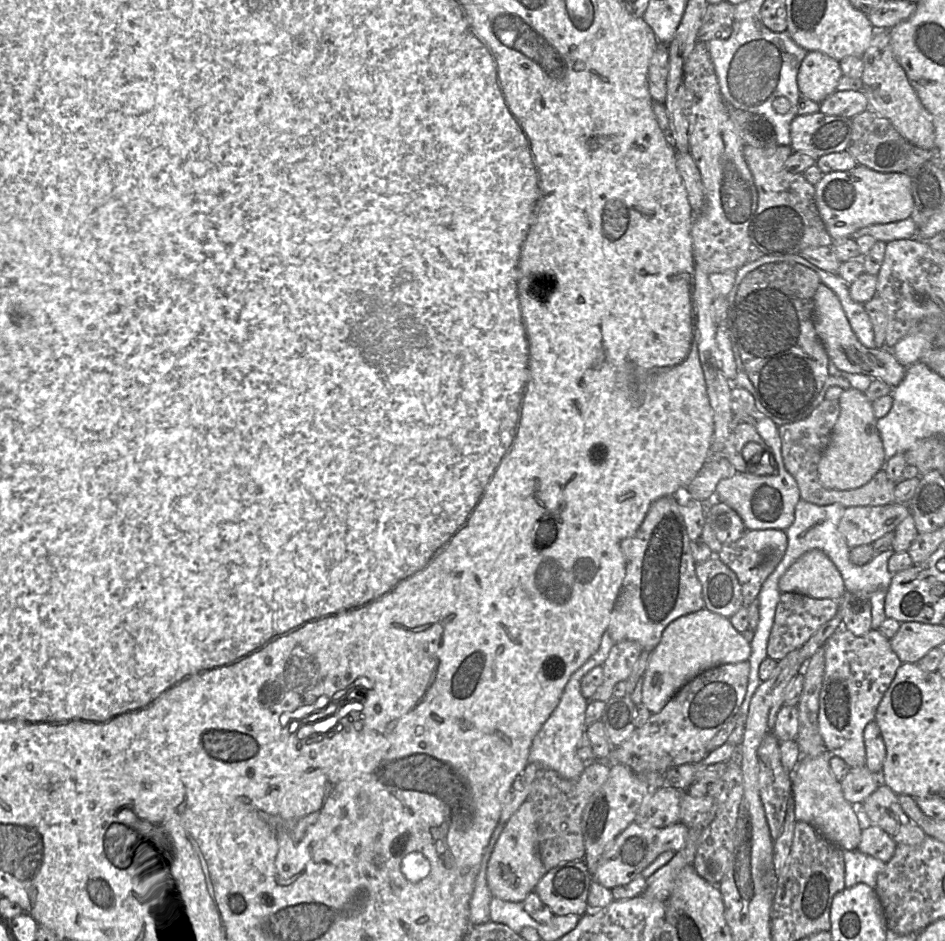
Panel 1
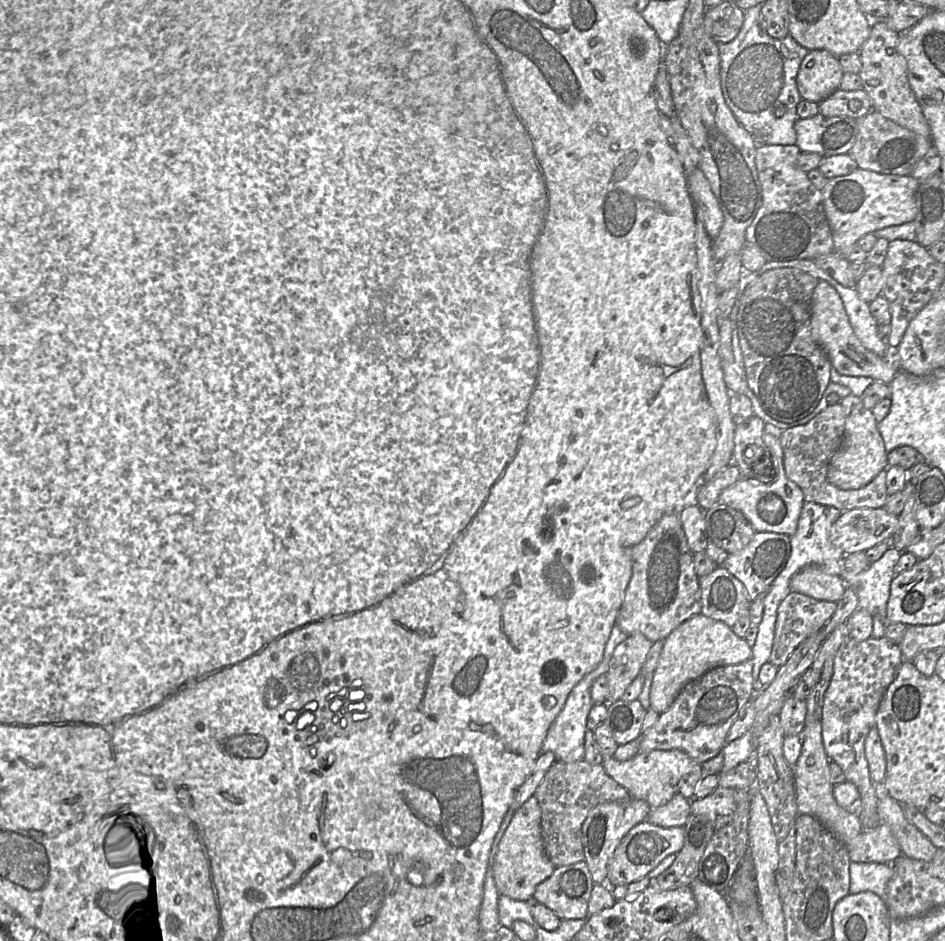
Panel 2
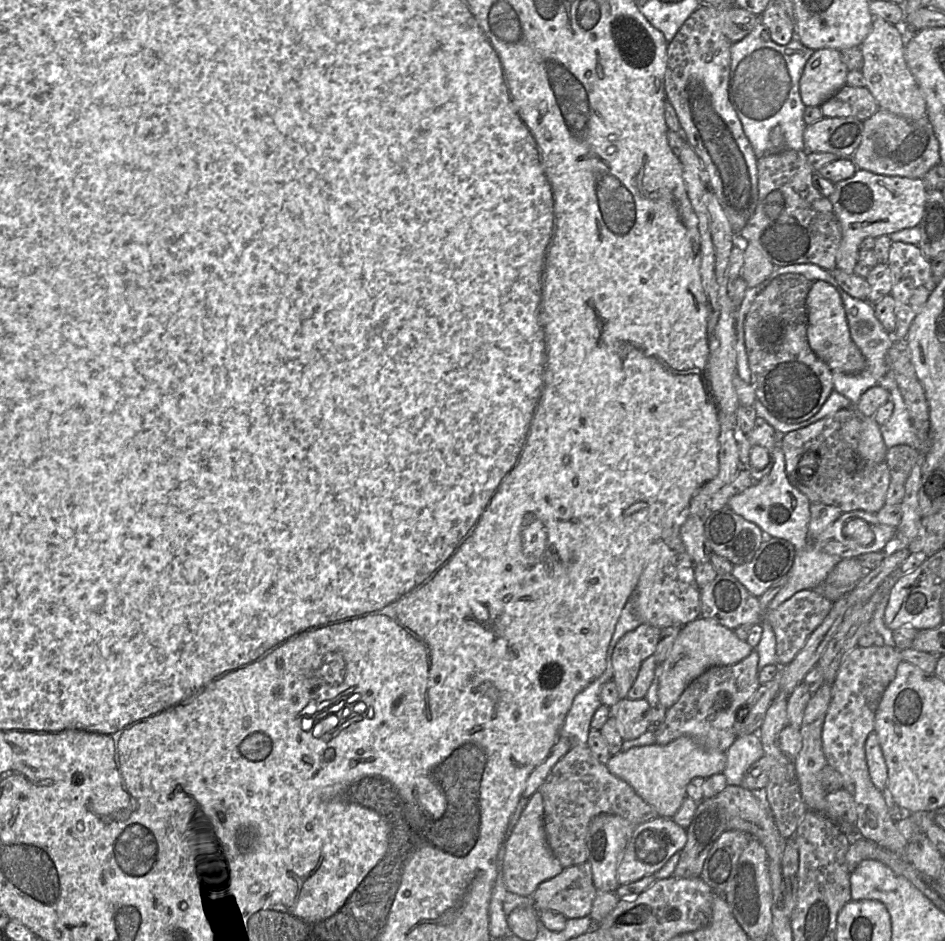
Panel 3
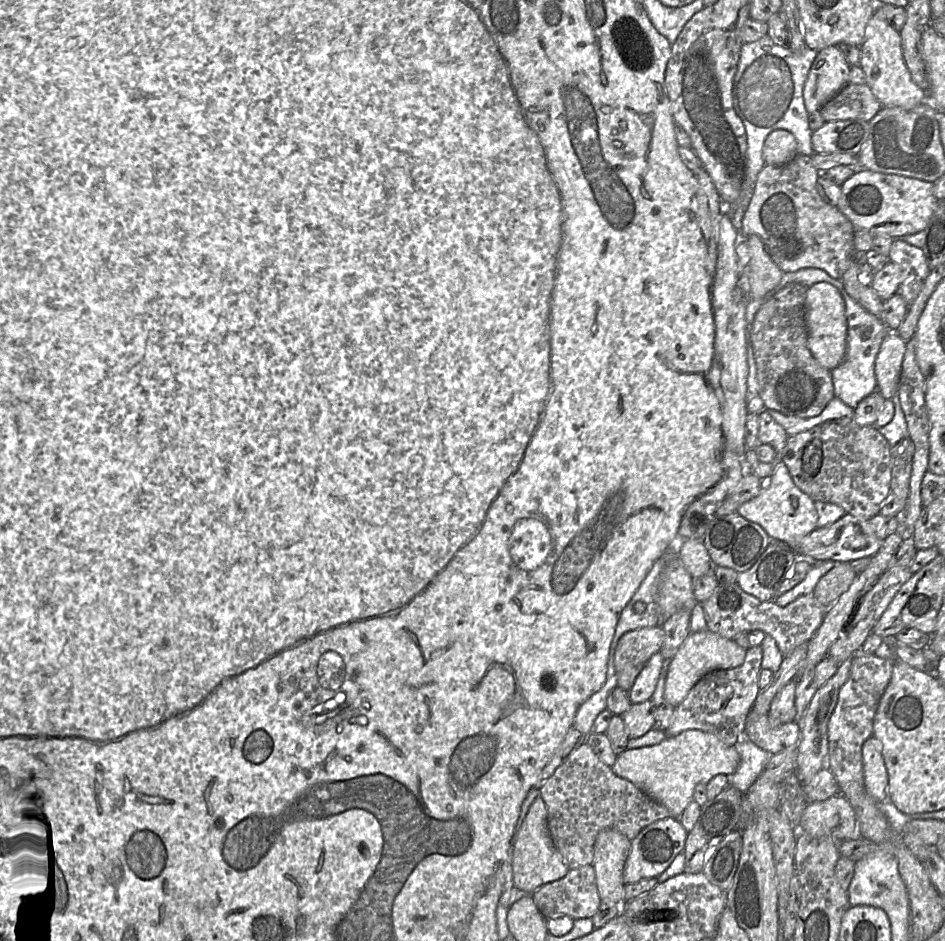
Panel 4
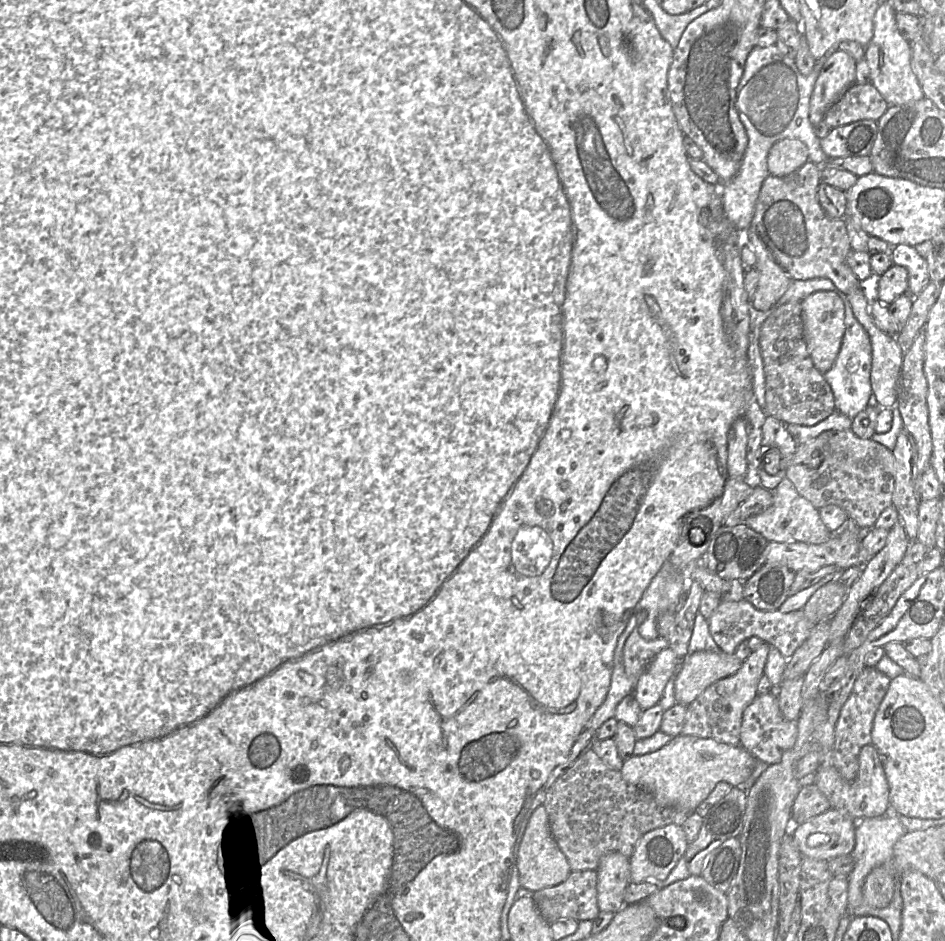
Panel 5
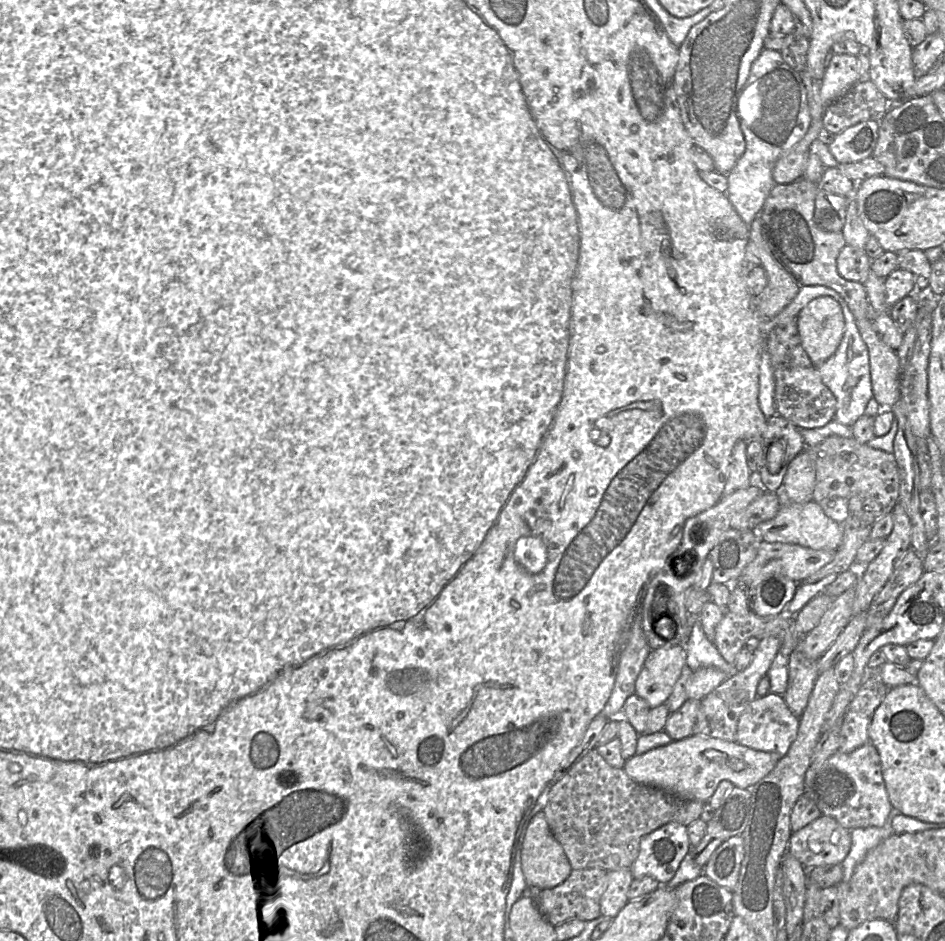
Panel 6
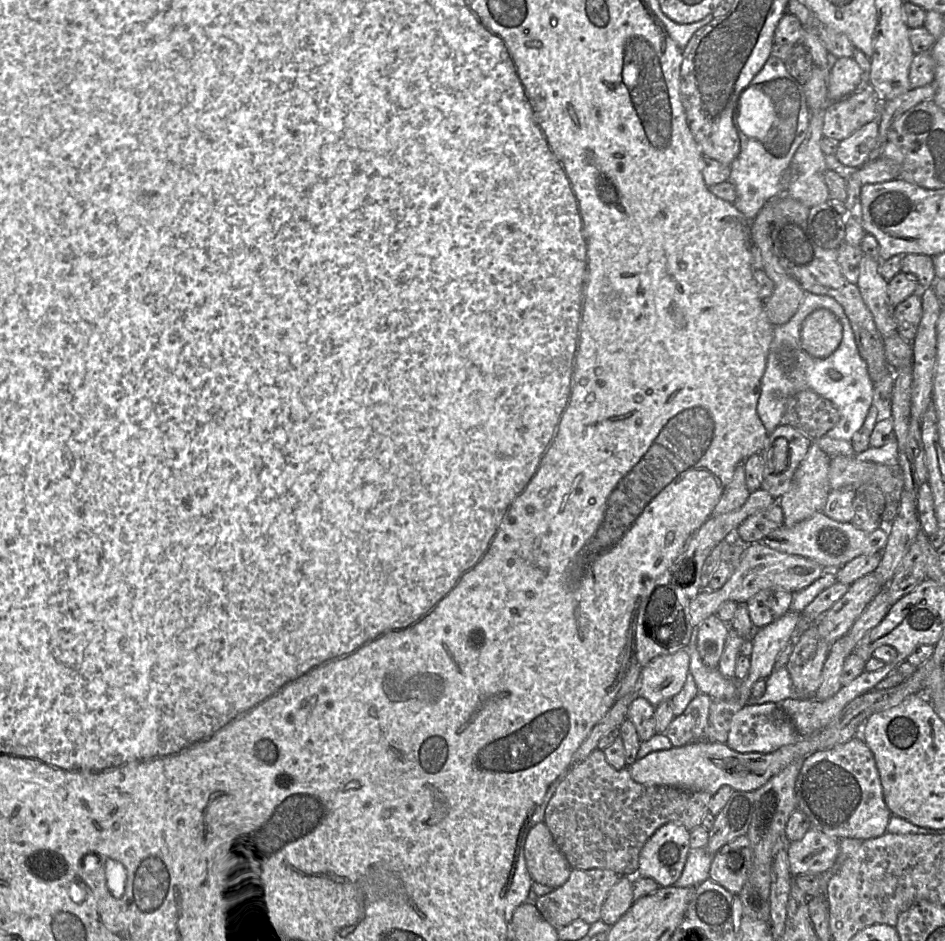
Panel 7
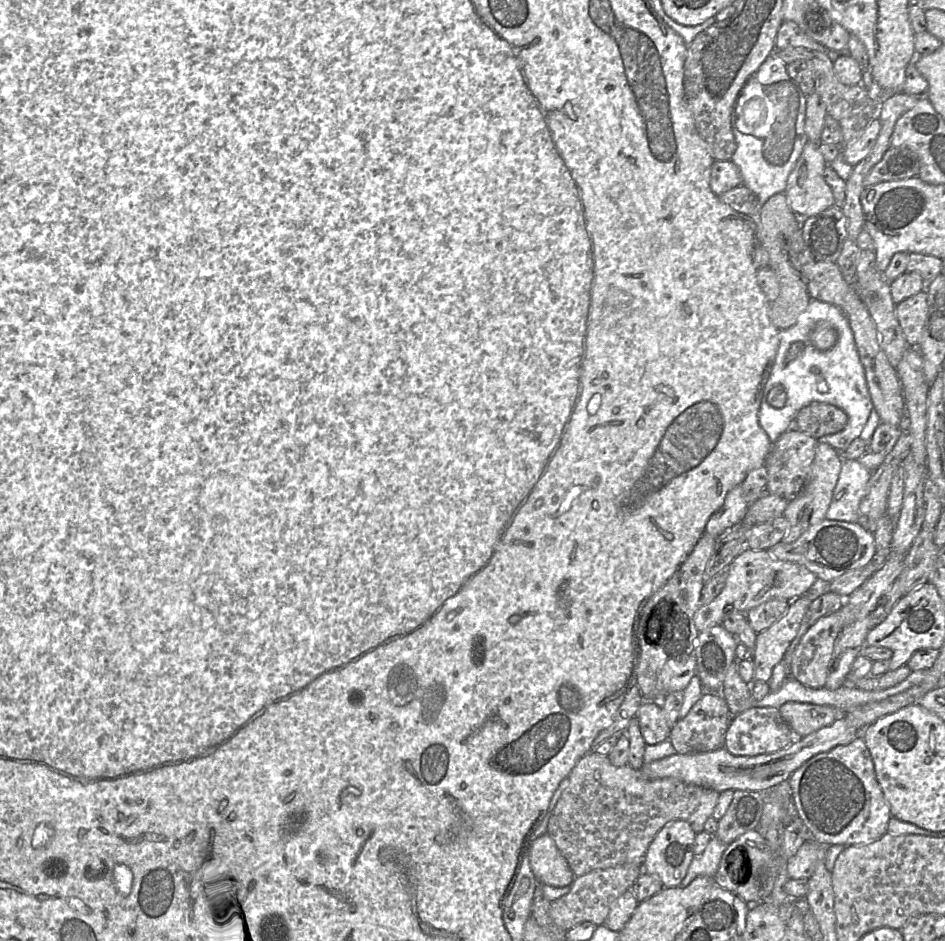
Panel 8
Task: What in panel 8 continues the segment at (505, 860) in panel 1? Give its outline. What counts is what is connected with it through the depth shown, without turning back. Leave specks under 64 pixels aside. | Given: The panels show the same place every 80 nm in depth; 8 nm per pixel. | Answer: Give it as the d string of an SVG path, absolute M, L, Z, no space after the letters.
M548 833L533 840L528 852L530 866L538 884L554 887L572 884L576 876Z

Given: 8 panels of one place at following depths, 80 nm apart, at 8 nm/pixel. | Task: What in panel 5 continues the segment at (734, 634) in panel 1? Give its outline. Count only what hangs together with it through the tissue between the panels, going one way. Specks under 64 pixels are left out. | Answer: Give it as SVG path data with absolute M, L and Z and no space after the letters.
M699 651L685 656L674 684L677 704L689 705L708 686L735 674L742 664L734 654L723 651Z

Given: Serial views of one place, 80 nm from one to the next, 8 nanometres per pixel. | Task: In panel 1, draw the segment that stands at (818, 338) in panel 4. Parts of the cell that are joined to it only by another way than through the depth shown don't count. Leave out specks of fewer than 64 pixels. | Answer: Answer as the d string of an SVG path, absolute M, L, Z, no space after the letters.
M820 283L814 297L815 330L821 340L829 360L841 371L864 374L872 379L880 379L892 388L904 379L907 368L892 354L892 348L867 348L854 334L837 295L825 284Z

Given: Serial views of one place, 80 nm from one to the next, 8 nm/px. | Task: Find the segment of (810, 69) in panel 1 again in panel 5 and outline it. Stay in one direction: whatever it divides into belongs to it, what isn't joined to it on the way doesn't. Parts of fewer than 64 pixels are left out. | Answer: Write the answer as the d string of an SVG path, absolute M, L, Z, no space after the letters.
M835 49L824 62L810 99L809 119L816 125L828 108L856 83L857 61L847 52Z

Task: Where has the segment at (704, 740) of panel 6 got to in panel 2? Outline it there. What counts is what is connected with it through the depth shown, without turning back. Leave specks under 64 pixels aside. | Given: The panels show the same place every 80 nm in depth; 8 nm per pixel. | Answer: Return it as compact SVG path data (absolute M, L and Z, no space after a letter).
M653 750L648 753L637 753L626 761L618 761L614 757L604 759L602 765L606 773L625 787L633 798L647 802L650 808L656 808L668 803L678 792L681 778L701 764L680 750Z

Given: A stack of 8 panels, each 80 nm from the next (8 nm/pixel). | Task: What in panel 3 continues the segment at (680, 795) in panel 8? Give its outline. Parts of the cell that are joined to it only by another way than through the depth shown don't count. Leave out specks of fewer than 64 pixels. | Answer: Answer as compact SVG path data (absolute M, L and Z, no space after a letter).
M587 744L572 747L551 769L538 790L543 797L544 829L554 856L563 868L588 861L586 836L591 820L599 814L623 817L639 825L659 817L624 780L616 777L599 762Z

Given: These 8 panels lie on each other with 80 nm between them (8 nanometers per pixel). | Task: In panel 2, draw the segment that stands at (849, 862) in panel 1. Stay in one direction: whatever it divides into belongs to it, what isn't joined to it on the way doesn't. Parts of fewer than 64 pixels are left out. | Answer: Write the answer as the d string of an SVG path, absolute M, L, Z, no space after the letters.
M850 862L850 894L873 892L883 901L887 884L892 876L892 865L881 863Z

